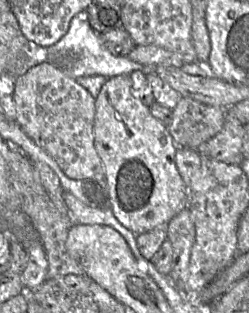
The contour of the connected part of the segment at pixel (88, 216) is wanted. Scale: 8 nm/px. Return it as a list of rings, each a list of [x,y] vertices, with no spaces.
[[[64,192],[63,198],[73,224],[103,225],[111,227],[118,231],[125,238],[136,260],[138,257],[143,257],[138,249],[136,241],[137,235],[123,226],[114,216],[111,209],[91,208],[74,197],[72,194],[66,192]]]

